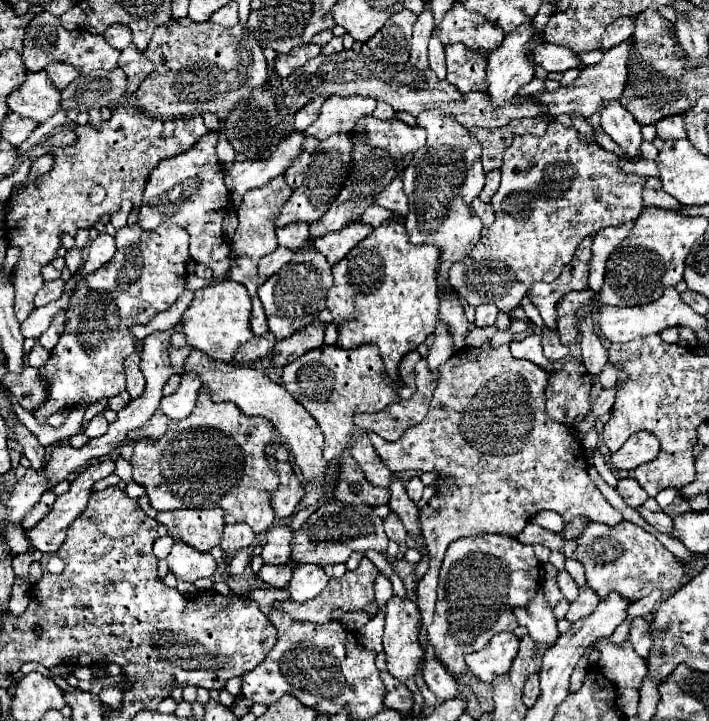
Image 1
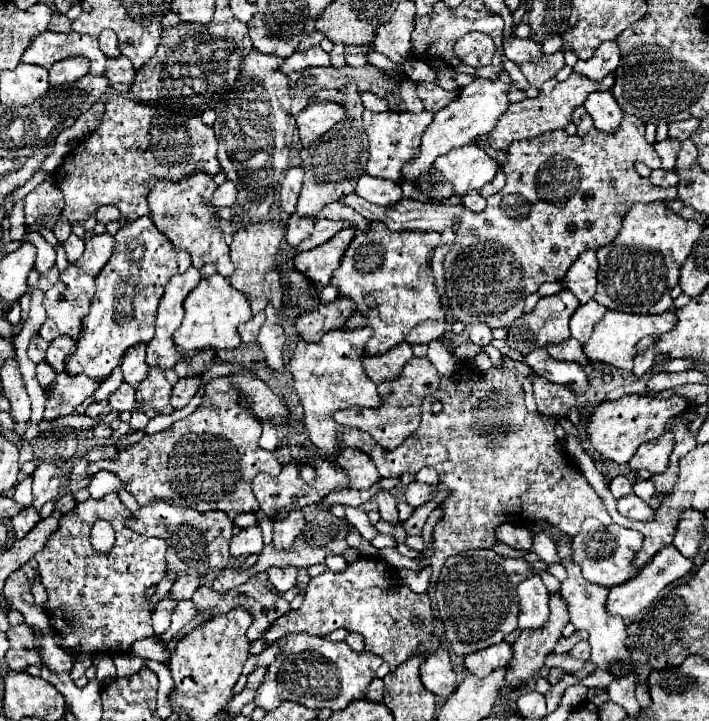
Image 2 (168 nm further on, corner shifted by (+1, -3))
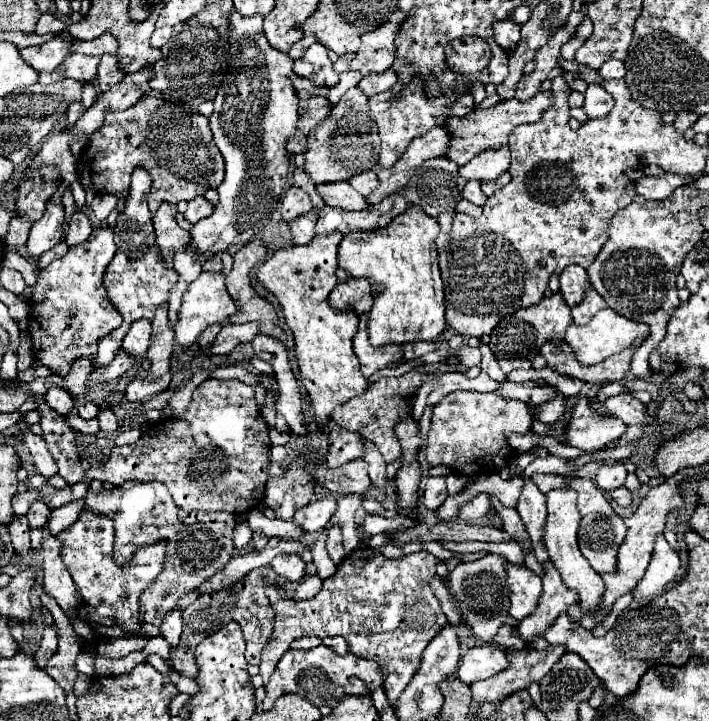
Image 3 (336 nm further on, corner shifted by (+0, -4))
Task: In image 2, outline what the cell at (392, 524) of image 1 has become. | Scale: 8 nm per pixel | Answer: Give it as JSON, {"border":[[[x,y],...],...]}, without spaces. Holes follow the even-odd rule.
{"border":[[[379,491],[377,493],[377,509],[381,513],[381,519],[389,521],[389,523],[399,523],[397,519],[397,501],[393,499],[393,495],[389,491]]]}

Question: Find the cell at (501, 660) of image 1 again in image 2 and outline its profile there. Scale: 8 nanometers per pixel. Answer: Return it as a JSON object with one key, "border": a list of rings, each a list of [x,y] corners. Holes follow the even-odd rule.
{"border":[[[499,643],[499,645],[491,645],[479,653],[471,653],[465,655],[463,665],[469,673],[477,675],[477,677],[487,677],[491,675],[495,669],[505,667],[511,659],[511,645],[509,643]]]}

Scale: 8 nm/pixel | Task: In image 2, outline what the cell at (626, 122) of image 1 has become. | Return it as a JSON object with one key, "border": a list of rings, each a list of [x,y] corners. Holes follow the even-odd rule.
{"border":[[[595,91],[595,93],[591,93],[585,99],[583,107],[593,117],[595,127],[599,131],[609,133],[609,131],[619,129],[619,123],[623,119],[623,111],[619,109],[619,105],[617,105],[611,91]]]}

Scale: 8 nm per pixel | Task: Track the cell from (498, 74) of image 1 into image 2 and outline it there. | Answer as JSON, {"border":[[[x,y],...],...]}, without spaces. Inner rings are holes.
{"border":[[[501,73],[497,81],[473,81],[467,87],[463,87],[455,101],[451,101],[445,109],[435,113],[431,125],[425,129],[421,137],[419,155],[407,161],[401,169],[401,181],[403,179],[415,181],[423,171],[427,171],[435,163],[439,155],[449,153],[453,147],[463,147],[467,143],[473,143],[483,133],[491,133],[491,129],[495,127],[495,123],[509,105],[507,101],[509,87],[511,87],[511,77],[507,73]]]}

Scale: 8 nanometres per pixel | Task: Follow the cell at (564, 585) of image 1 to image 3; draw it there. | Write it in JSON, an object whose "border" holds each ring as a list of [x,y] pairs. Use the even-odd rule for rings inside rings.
{"border":[[[526,478],[526,484],[520,494],[516,510],[534,542],[534,554],[536,554],[538,562],[542,566],[546,566],[550,562],[550,558],[548,558],[546,546],[542,544],[544,538],[542,538],[542,526],[540,526],[540,522],[546,522],[546,496],[536,488],[536,484],[530,478]]]}

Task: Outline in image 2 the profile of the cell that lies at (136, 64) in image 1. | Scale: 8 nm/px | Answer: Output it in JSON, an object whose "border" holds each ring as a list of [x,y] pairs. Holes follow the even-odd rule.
{"border":[[[115,57],[107,61],[107,69],[103,73],[109,79],[109,85],[119,91],[119,93],[127,93],[133,85],[135,79],[135,69],[131,65],[131,61],[127,57]]]}

